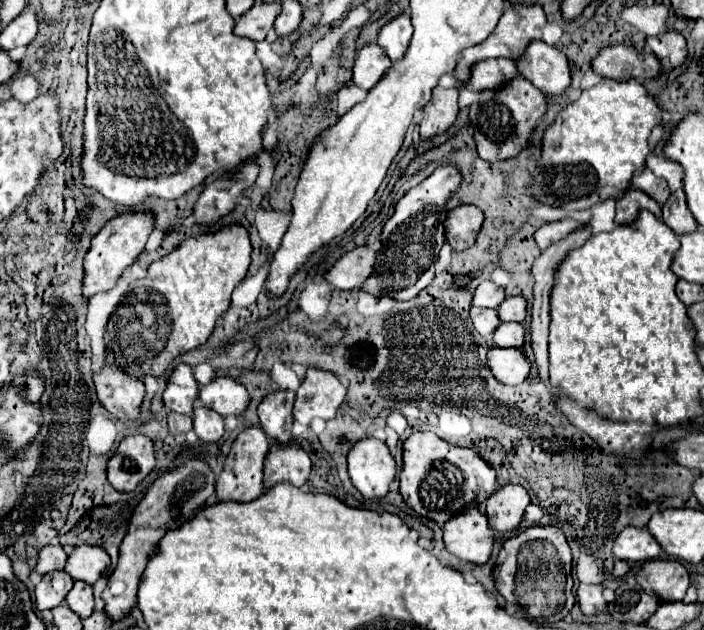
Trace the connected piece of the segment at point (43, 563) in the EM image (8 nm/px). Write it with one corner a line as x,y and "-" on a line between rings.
48,544
48,546
38,550
36,572
38,574
48,574
48,572
54,572
54,570
62,570
66,558
68,556
66,556
66,552
62,550
60,544

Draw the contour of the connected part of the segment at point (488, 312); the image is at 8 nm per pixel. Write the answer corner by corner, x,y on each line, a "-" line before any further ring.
472,306
470,308
470,320
472,320
474,328
484,338
490,338
492,332
496,330
496,326
500,324
500,320
496,318
496,310
492,310
492,308
476,308
476,306

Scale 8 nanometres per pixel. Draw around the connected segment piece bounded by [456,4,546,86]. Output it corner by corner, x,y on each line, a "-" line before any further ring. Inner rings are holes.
510,4
510,8
502,14
496,30
492,30
490,36
484,42
480,42
480,44
464,50
462,60
456,66
456,80
458,80
456,86
462,86
468,80
470,66
476,64
476,62
480,62
480,60
500,58
500,56
504,56
504,58
516,58
528,46
530,40
540,40
542,38
544,24
546,24
546,12
544,12
544,8
540,4
524,4
524,6
522,4

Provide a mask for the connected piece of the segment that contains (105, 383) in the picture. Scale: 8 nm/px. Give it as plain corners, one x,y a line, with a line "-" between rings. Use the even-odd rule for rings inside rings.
106,346
102,370
94,374
94,384
98,400
108,412
118,416
122,410
126,420
138,418
138,408
144,398
144,384
132,374
120,370
110,346

